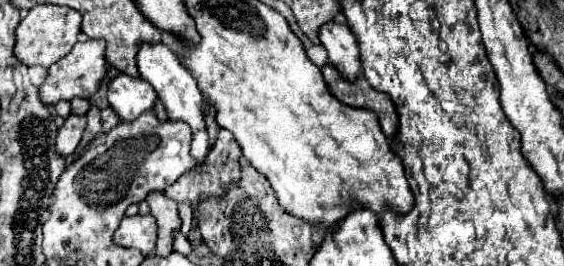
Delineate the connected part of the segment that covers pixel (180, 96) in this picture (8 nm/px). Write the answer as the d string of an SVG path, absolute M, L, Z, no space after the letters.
M140 43L140 49L136 53L136 65L140 71L140 77L144 81L148 81L156 93L158 99L164 103L168 117L170 119L180 119L186 121L192 127L192 157L198 159L198 163L204 161L204 157L208 155L208 133L206 133L206 125L204 125L204 109L202 109L202 93L196 85L196 79L192 77L192 73L178 61L176 53L170 51L168 45L164 43Z

